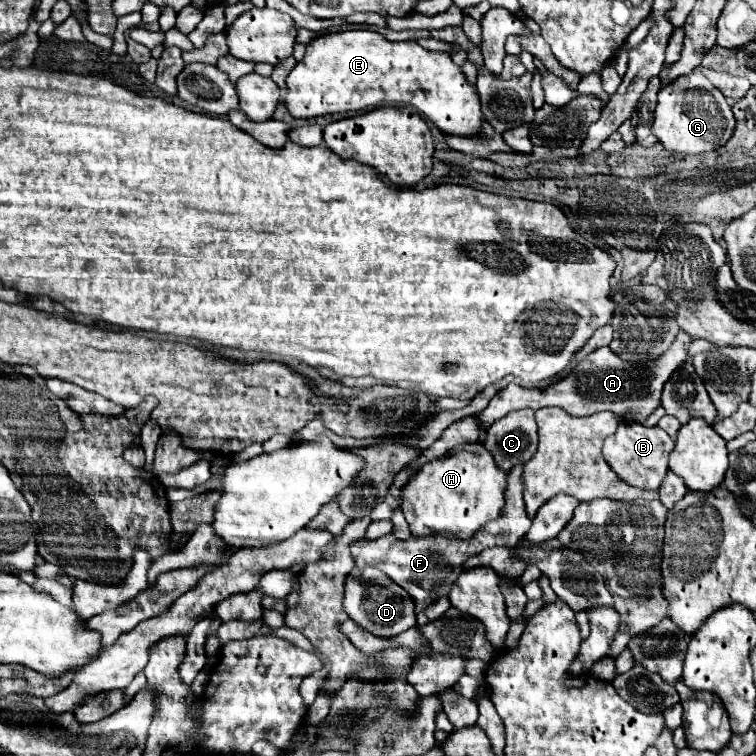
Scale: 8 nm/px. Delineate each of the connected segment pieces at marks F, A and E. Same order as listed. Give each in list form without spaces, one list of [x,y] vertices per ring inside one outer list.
[[[475,533],[475,537],[471,537],[469,541],[461,541],[461,539],[449,539],[449,537],[441,537],[441,535],[433,535],[433,541],[429,541],[429,537],[423,539],[407,539],[407,541],[399,541],[393,535],[383,535],[375,541],[355,541],[351,545],[351,553],[355,559],[357,567],[377,567],[381,571],[385,571],[397,585],[401,585],[415,601],[415,611],[421,613],[427,605],[429,599],[433,599],[433,591],[439,585],[453,585],[453,581],[457,579],[457,575],[463,569],[463,563],[477,555],[479,551],[479,535]]]
[[[603,347],[591,353],[583,365],[587,367],[583,367],[579,377],[571,373],[565,379],[545,389],[523,389],[515,383],[509,383],[491,399],[487,409],[481,411],[479,419],[485,425],[491,425],[493,421],[505,417],[507,413],[523,409],[523,407],[531,407],[535,411],[541,407],[561,407],[563,411],[575,417],[593,415],[599,411],[613,411],[623,421],[643,423],[661,405],[659,391],[655,391],[655,365],[631,365],[623,361],[617,353],[613,353],[609,347]]]
[[[365,29],[323,33],[307,45],[305,57],[287,75],[285,107],[293,117],[307,119],[329,113],[359,115],[381,105],[413,105],[425,119],[429,119],[447,135],[471,137],[481,131],[483,113],[479,107],[475,85],[469,85],[465,81],[465,75],[447,53],[425,51],[417,41],[391,43],[378,32]]]

